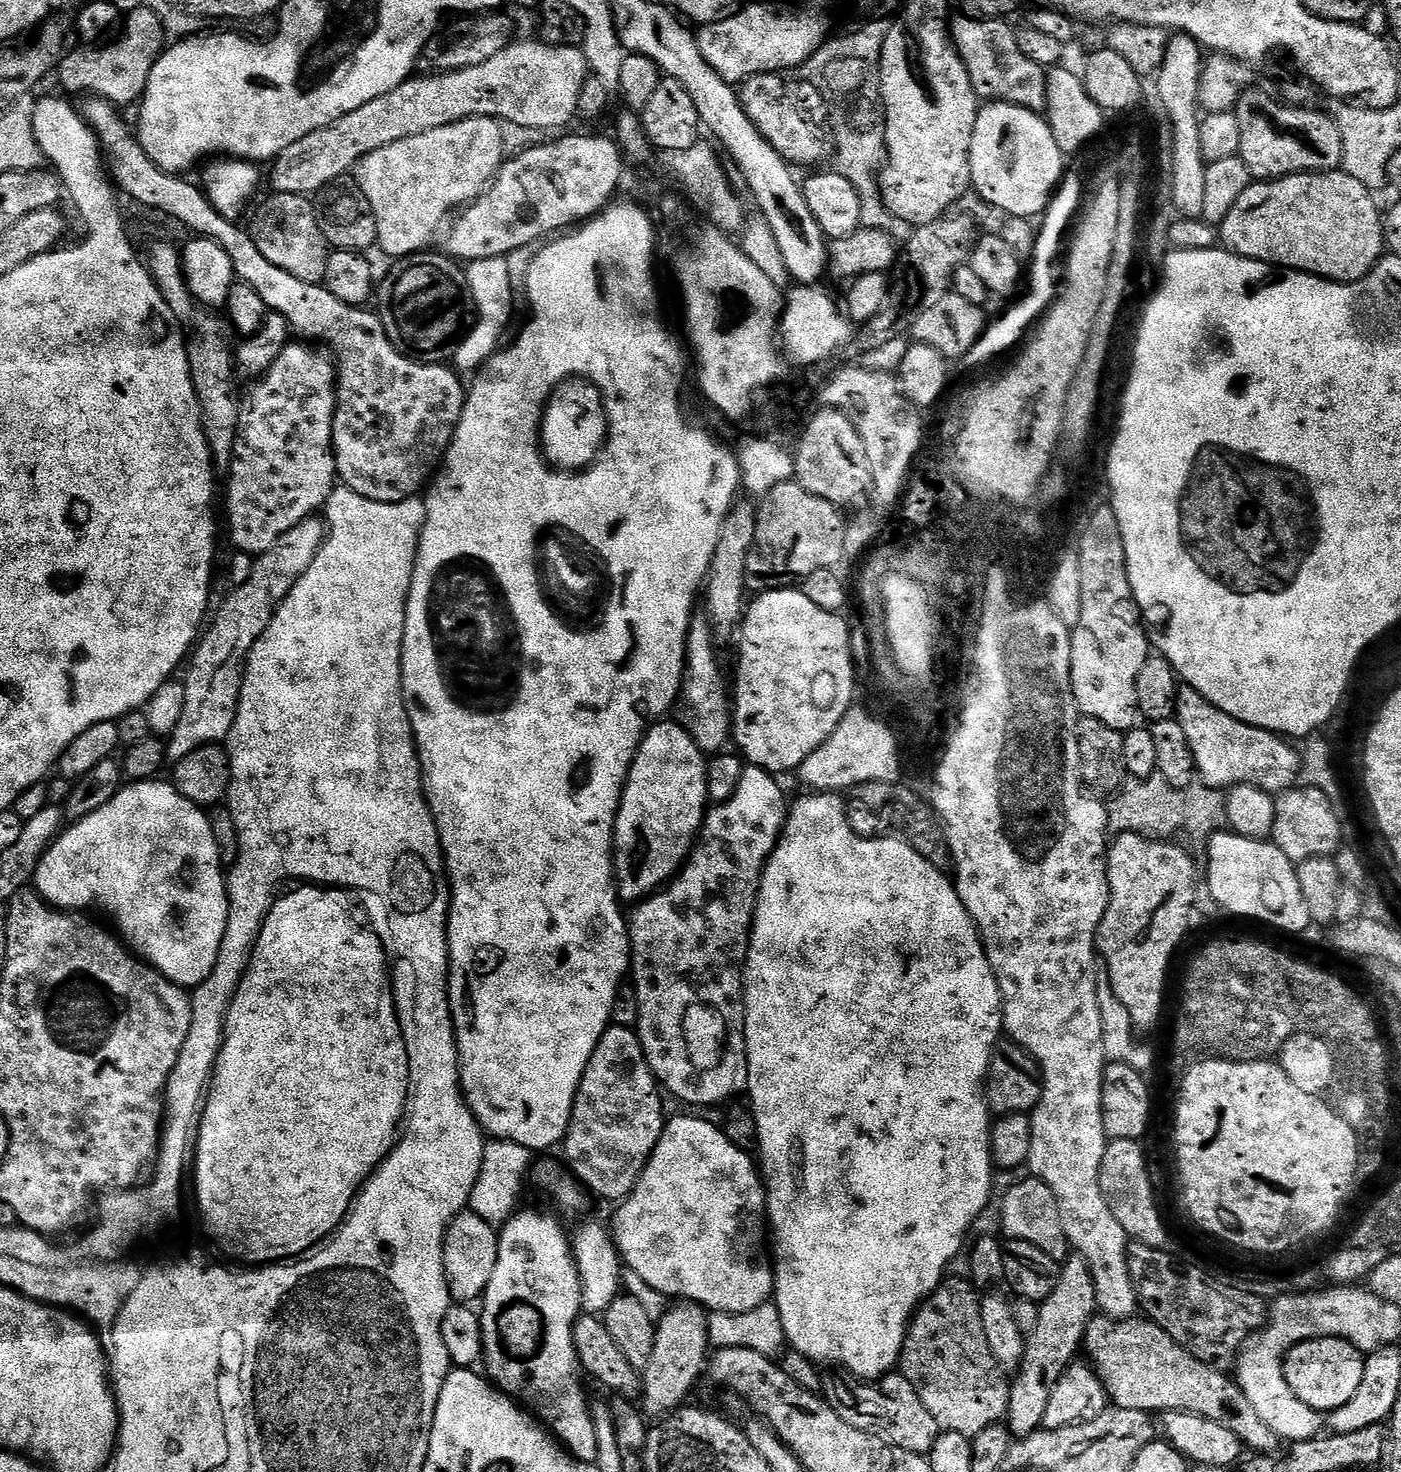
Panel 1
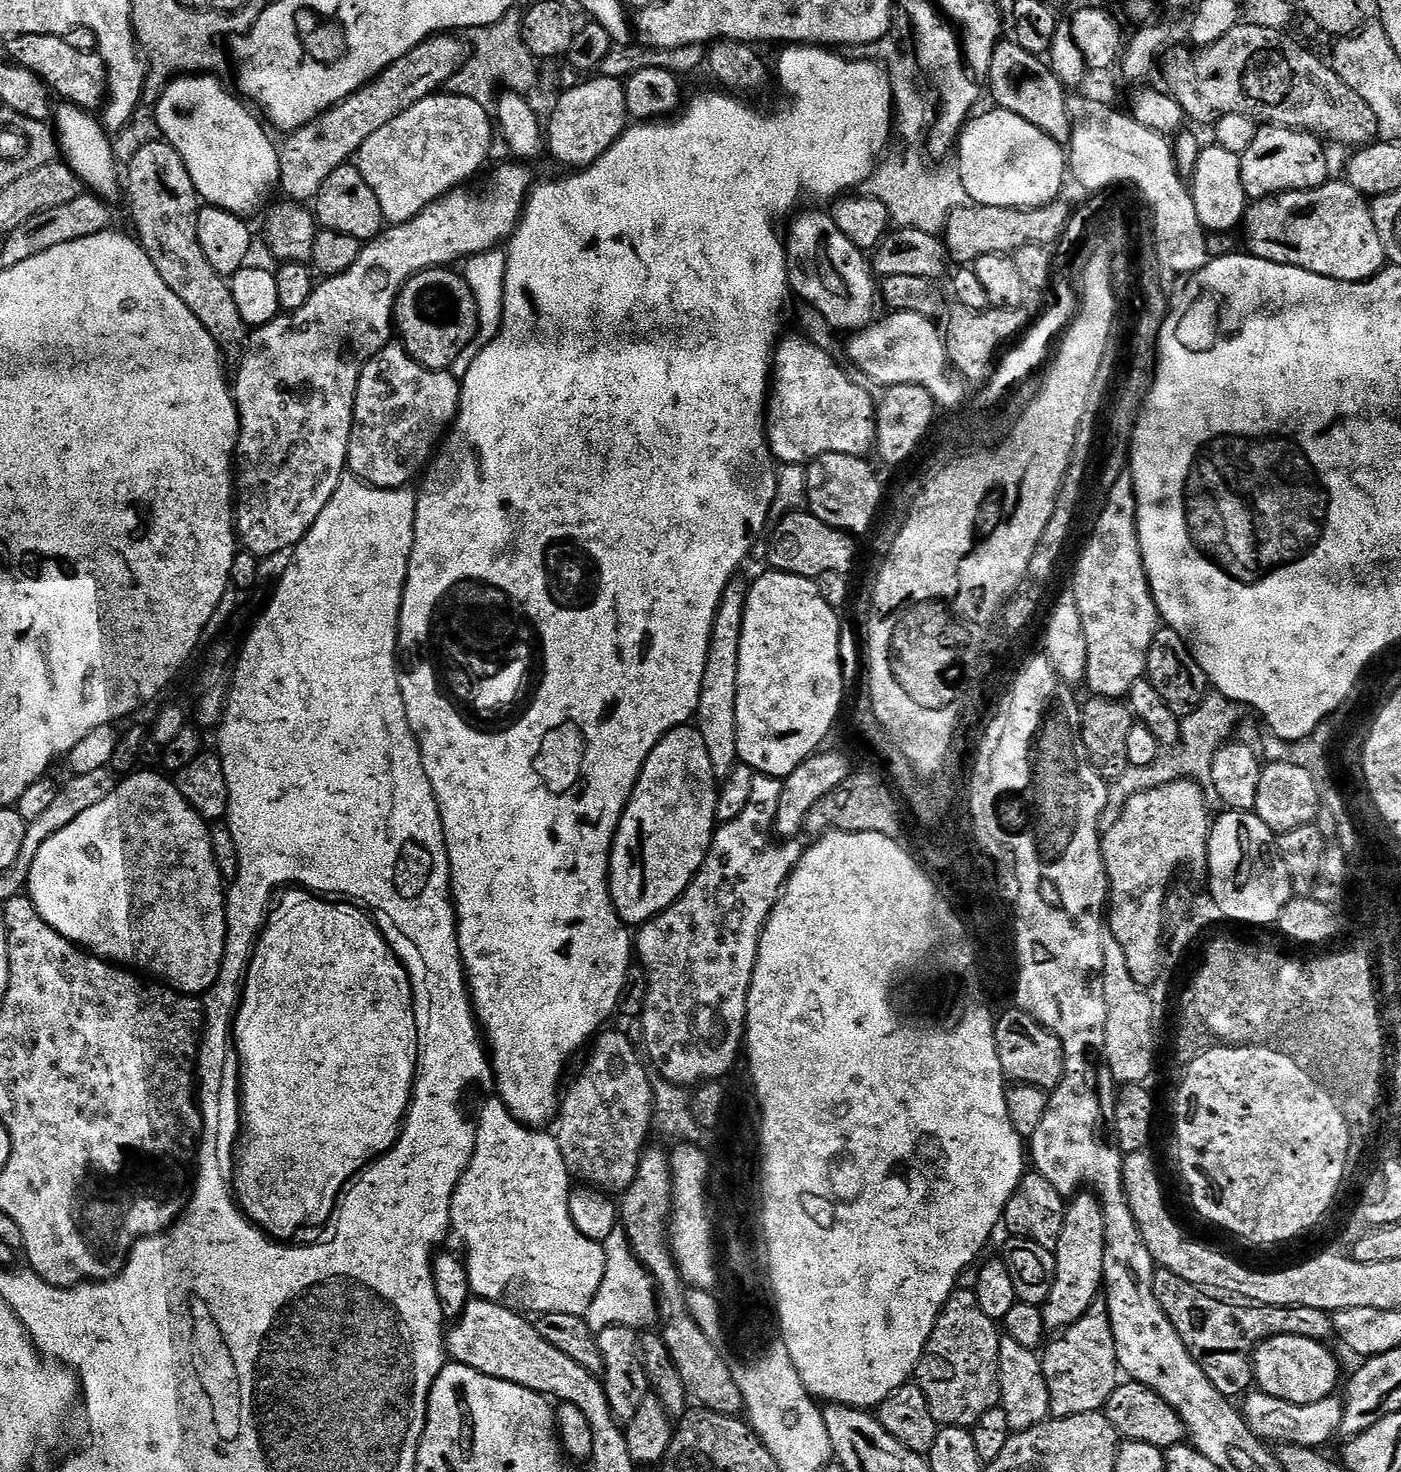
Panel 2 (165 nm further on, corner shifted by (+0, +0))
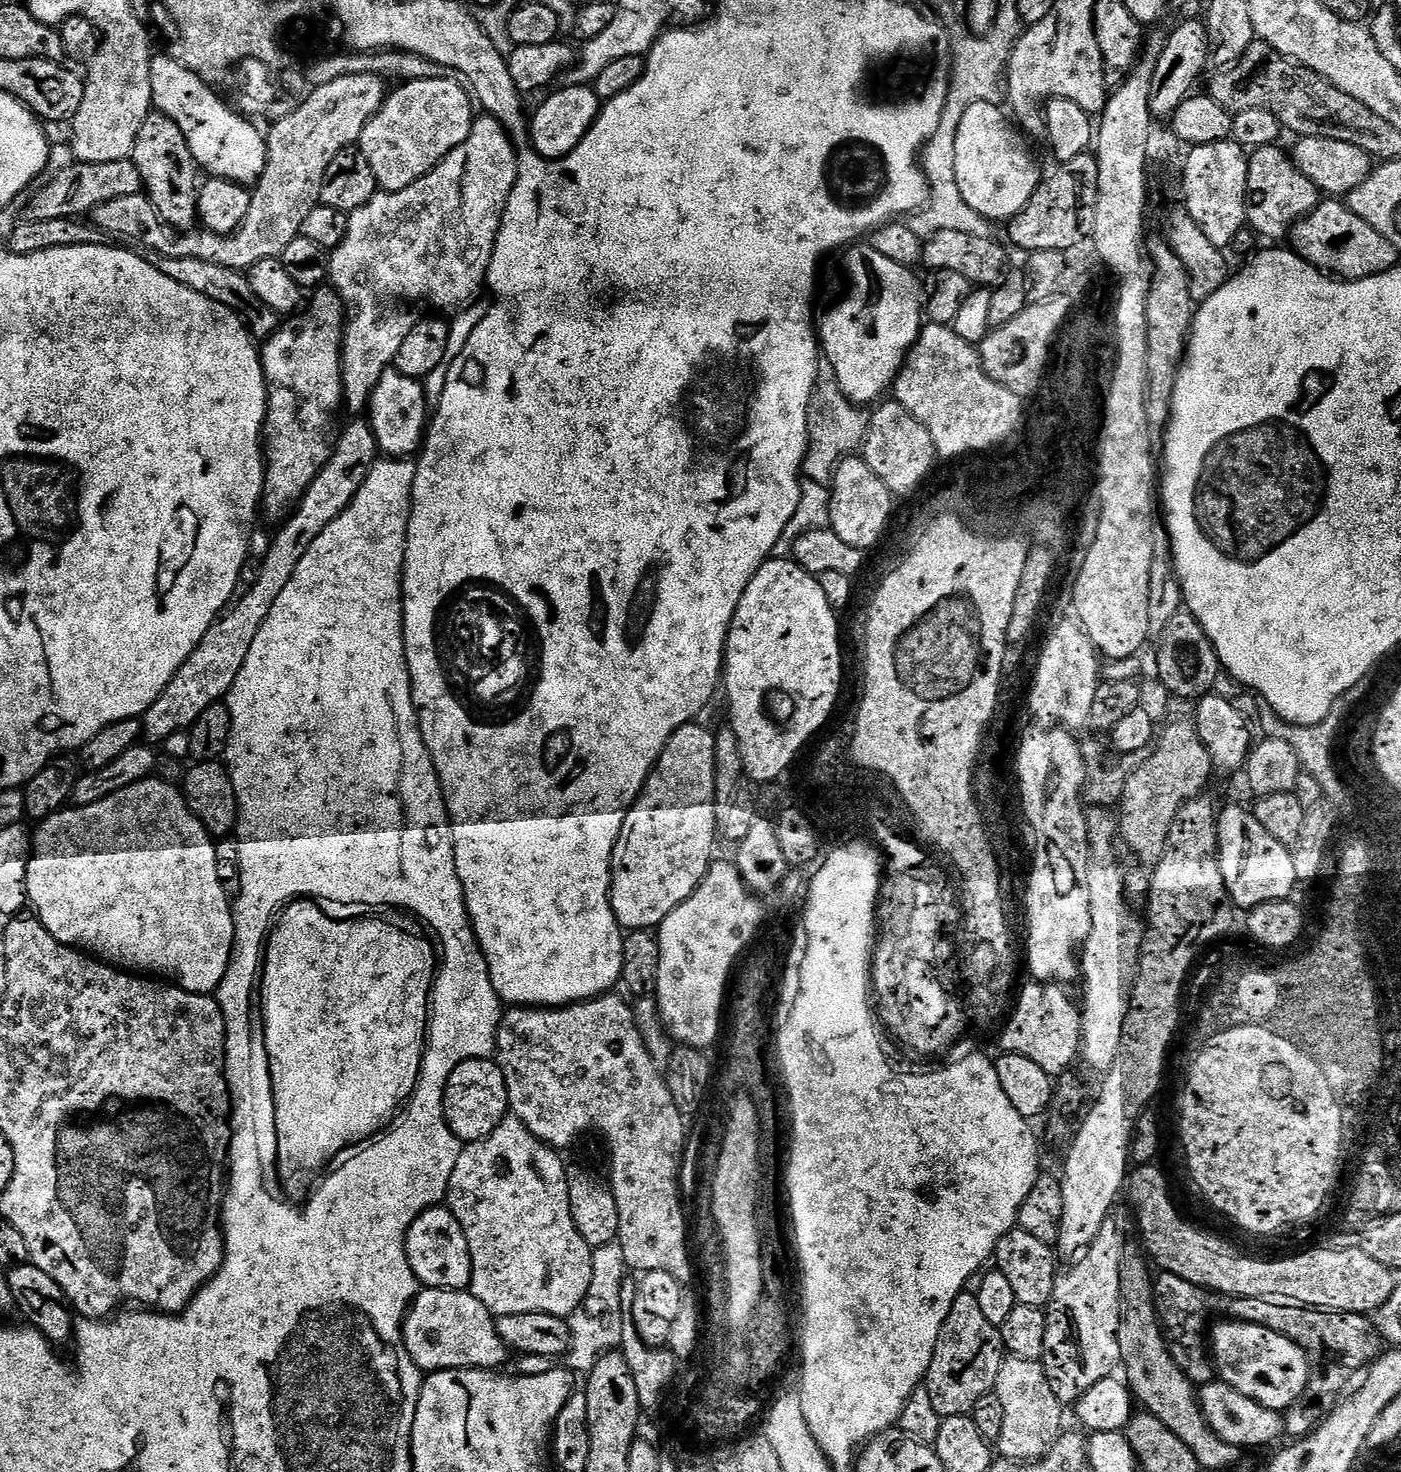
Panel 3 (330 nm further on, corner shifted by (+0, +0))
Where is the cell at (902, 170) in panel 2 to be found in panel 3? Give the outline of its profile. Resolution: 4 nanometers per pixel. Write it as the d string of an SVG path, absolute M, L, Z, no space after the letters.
M947 6L940 8L939 19L946 25L952 37L952 87L948 89L948 101L942 112L938 130L922 149L922 167L928 178L930 199L907 221L910 230L921 238L938 234L942 230L958 230L962 234L978 234L978 238L992 236L993 221L988 220L978 210L972 209L962 198L962 190L958 190L958 170L954 170L956 161L958 126L962 126L962 116L970 106L982 102L980 96L988 96L986 102L1000 104L1006 96L1006 69L1008 61L1004 59L1004 44L976 44L977 33L971 28L960 28L961 20L956 20L956 12Z

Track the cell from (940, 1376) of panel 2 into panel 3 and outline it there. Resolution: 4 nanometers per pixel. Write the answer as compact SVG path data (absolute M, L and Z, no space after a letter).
M965 1290L954 1298L950 1306L950 1314L946 1314L946 1322L938 1334L938 1342L934 1346L934 1358L930 1358L930 1366L926 1377L926 1387L930 1394L930 1402L934 1402L934 1410L943 1418L945 1416L967 1416L974 1410L974 1402L996 1387L998 1370L1002 1366L1006 1353L997 1325L991 1324L978 1307L975 1291Z

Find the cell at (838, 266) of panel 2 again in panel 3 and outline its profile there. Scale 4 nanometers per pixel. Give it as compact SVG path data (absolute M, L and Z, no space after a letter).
M864 242L859 246L852 246L847 249L843 253L844 261L841 262L840 268L840 276L844 279L844 293L841 294L840 297L837 298L836 301L833 302L832 305L829 306L828 309L824 312L824 317L819 317L818 320L818 343L822 349L823 359L826 359L830 362L832 366L834 366L834 371L838 376L838 382L841 383L841 388L845 392L845 394L849 397L849 399L855 405L859 406L868 406L871 400L879 401L884 391L891 389L896 382L896 375L900 372L900 368L904 365L904 359L908 357L908 351L914 347L916 344L916 340L920 336L920 330L922 325L926 320L926 304L922 299L922 284L920 288L920 284L916 281L916 272L910 268L903 268L901 264L898 262L892 261L891 258L885 258L883 254L878 254L878 250L874 250L872 248L871 243Z

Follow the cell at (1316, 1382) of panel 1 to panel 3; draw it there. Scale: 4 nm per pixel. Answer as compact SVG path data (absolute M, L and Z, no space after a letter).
M1229 1319L1215 1325L1210 1332L1210 1356L1223 1383L1278 1413L1289 1409L1307 1388L1308 1355L1290 1338L1257 1324Z

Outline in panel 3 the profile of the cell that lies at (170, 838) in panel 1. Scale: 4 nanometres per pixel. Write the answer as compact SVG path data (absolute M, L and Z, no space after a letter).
M149 778L147 780L138 781L134 785L126 786L125 789L120 789L116 793L110 794L109 797L102 798L101 801L96 801L92 805L82 805L80 807L68 806L63 810L56 812L53 816L48 816L46 819L39 821L37 832L34 832L32 842L32 854L28 857L28 873L26 874L26 886L28 887L28 904L31 911L34 913L37 920L42 922L42 926L48 931L51 936L58 938L58 942L69 944L72 948L78 948L85 954L91 954L95 959L101 962L110 962L112 967L121 969L125 972L133 974L147 974L152 978L163 978L165 981L171 982L181 988L185 988L188 992L202 992L205 994L215 993L216 987L222 982L222 978L226 974L226 966L230 962L230 954L234 946L234 918L232 917L233 901L230 899L225 885L222 883L218 874L218 862L216 861L216 844L213 837L209 836L208 831L202 826L202 822L198 822L198 818L194 818L194 814L188 809L188 804L184 801L184 793L179 787L176 788L172 784L167 784L164 780L156 780L157 778Z

